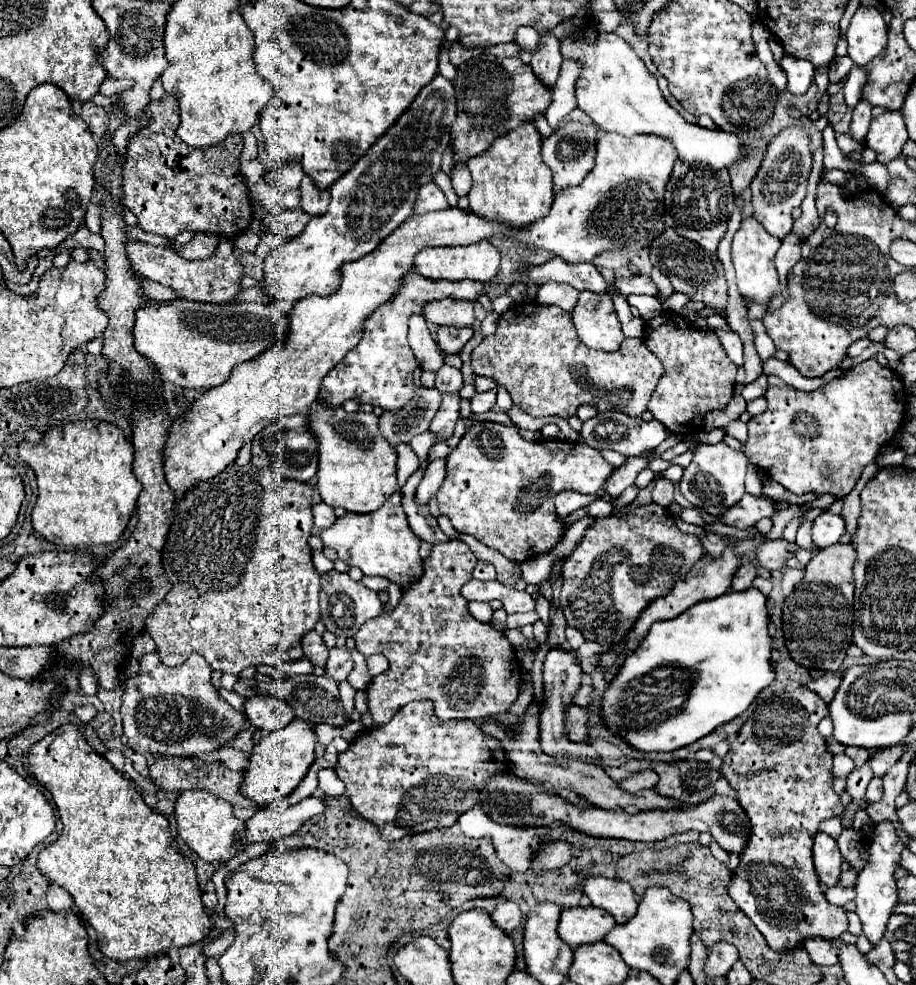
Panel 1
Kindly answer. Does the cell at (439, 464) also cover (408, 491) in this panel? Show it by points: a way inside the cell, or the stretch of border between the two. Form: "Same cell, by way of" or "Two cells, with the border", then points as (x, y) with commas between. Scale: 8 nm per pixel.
Two cells, with the border (426, 507), (420, 505), (417, 502), (416, 489), (419, 487), (420, 481), (423, 479), (425, 470), (427, 469), (427, 466), (431, 464), (432, 459)

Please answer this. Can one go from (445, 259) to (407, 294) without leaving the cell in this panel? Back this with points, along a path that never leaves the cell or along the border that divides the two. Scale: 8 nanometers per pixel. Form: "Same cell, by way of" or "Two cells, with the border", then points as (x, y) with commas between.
Two cells, with the border (414, 271), (423, 276), (423, 278), (435, 282), (443, 280), (447, 282), (462, 282), (463, 280), (472, 280), (473, 282), (480, 283), (490, 282)

